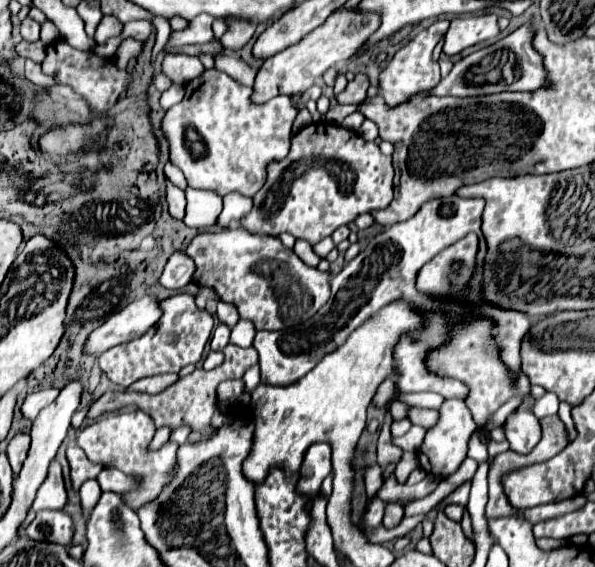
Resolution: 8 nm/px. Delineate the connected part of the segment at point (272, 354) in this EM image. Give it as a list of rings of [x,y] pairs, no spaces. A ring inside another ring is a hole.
[[[436,198],[422,204],[422,208],[410,220],[392,224],[388,230],[374,236],[366,244],[366,248],[360,250],[360,254],[352,262],[348,262],[338,276],[332,278],[330,300],[318,310],[314,318],[280,332],[256,332],[254,348],[260,356],[261,381],[270,386],[288,386],[300,380],[316,366],[316,362],[320,362],[320,358],[344,344],[354,328],[370,318],[372,312],[380,310],[396,298],[408,298],[408,302],[420,306],[422,310],[426,310],[428,306],[432,308],[432,304],[436,302],[418,294],[416,290],[418,270],[446,246],[464,238],[468,232],[476,232],[478,238],[482,238],[482,210],[484,200],[480,198]],[[356,318],[362,320],[356,322]]]

